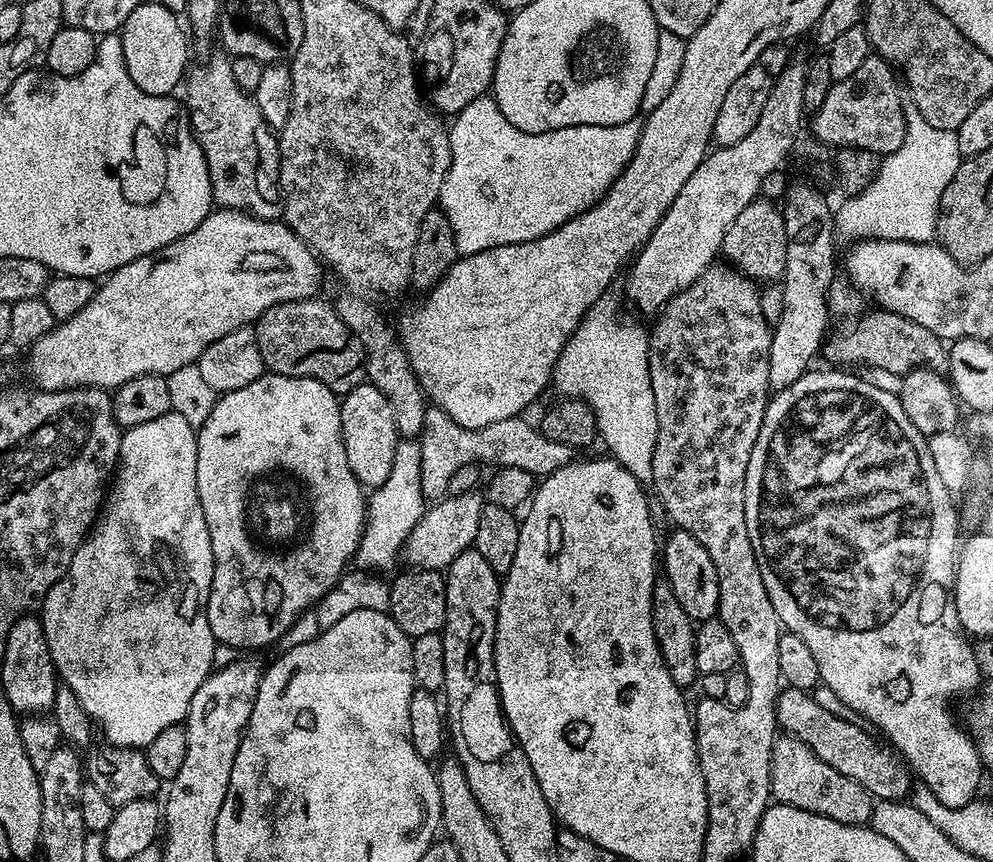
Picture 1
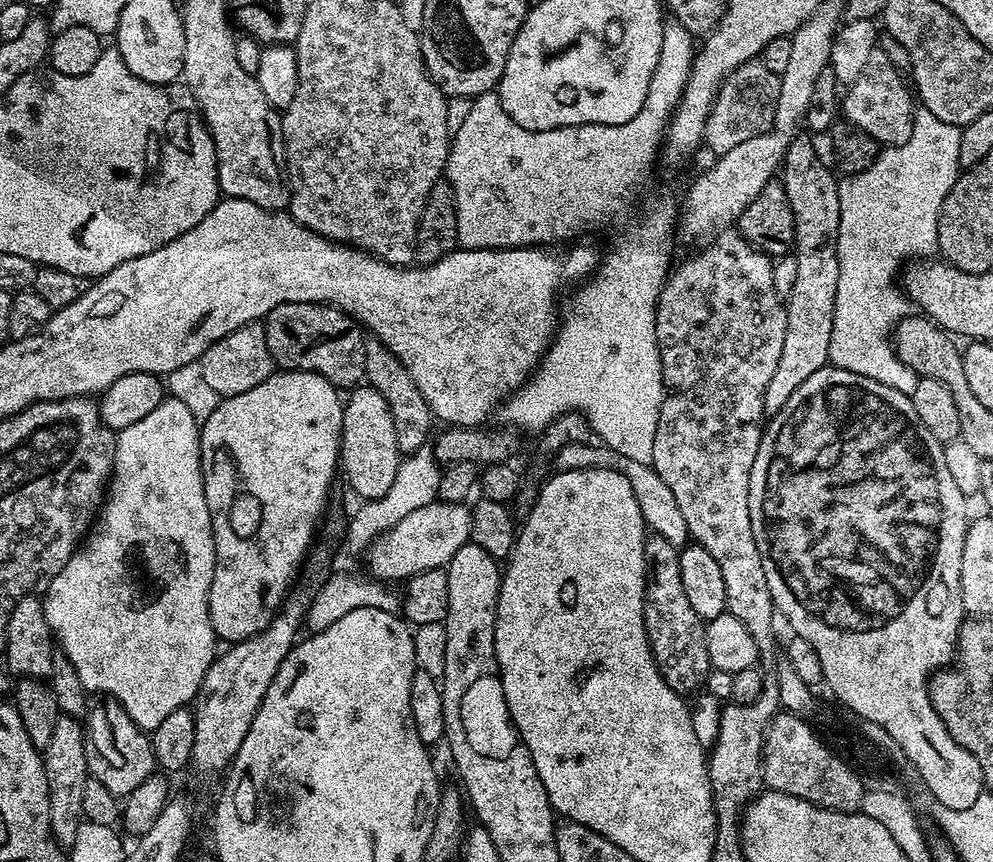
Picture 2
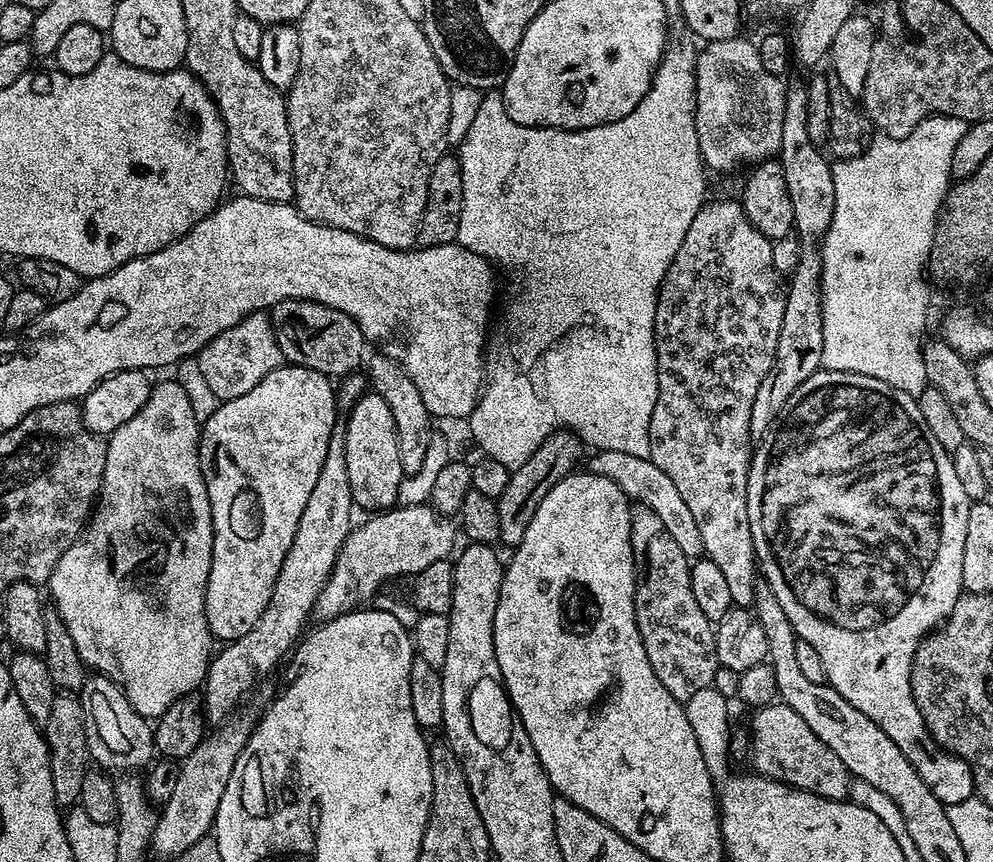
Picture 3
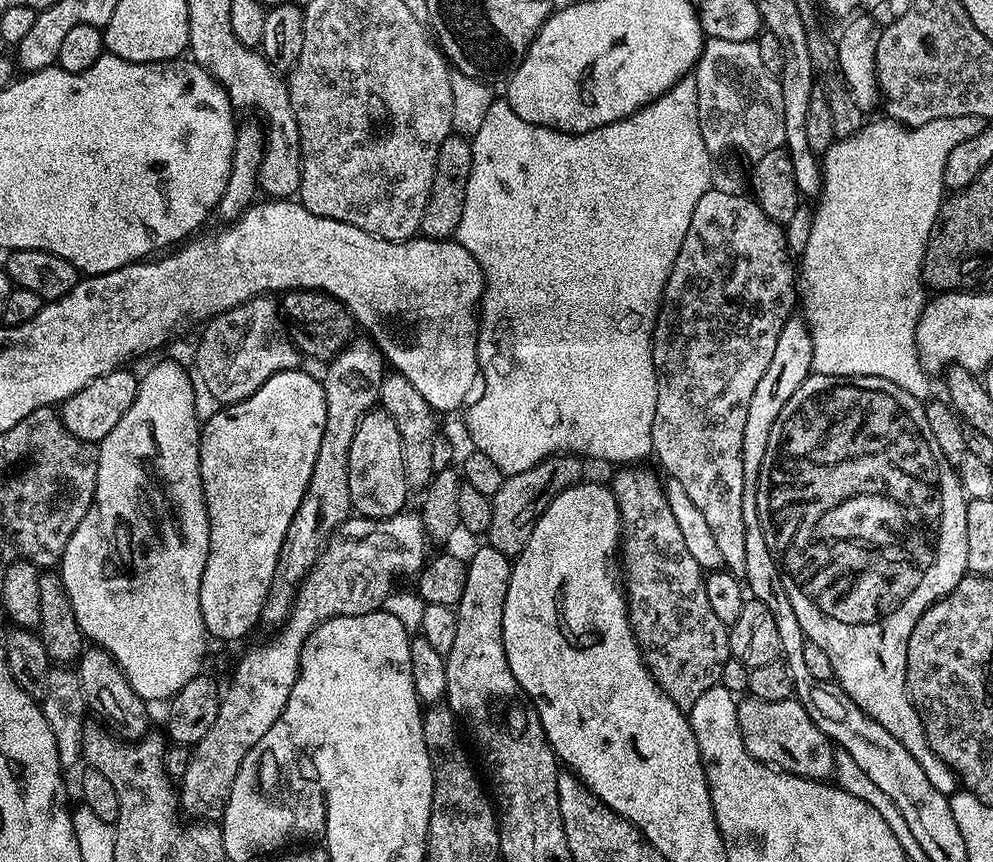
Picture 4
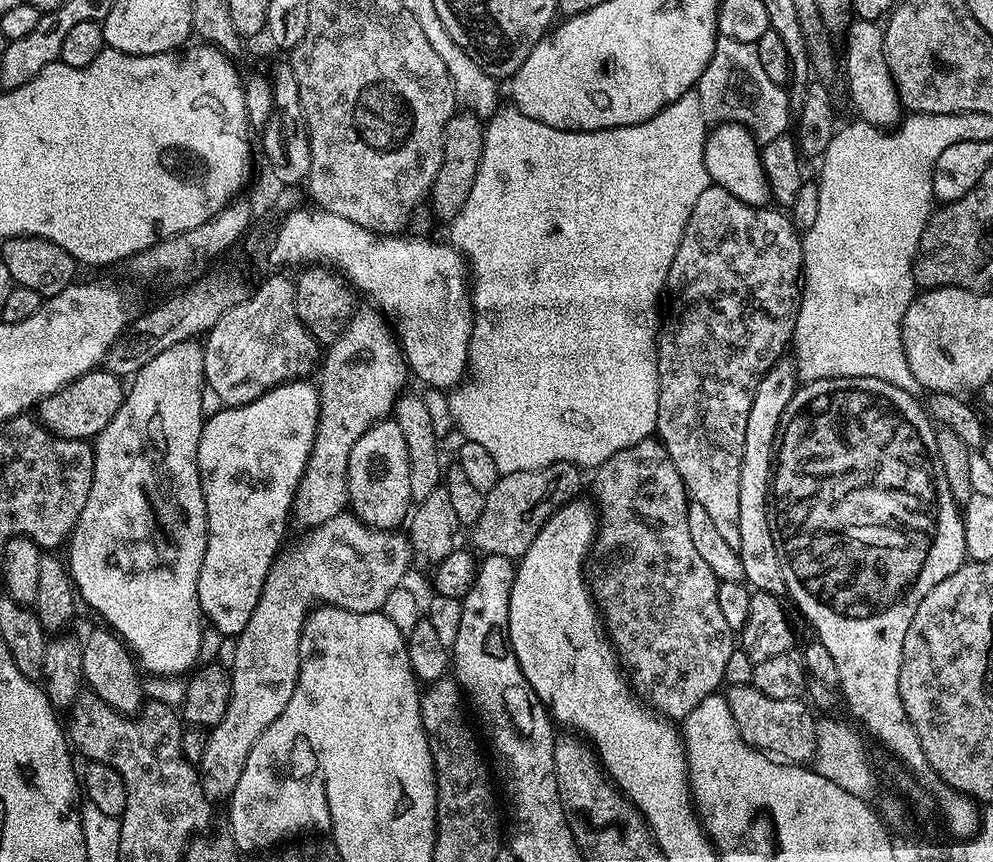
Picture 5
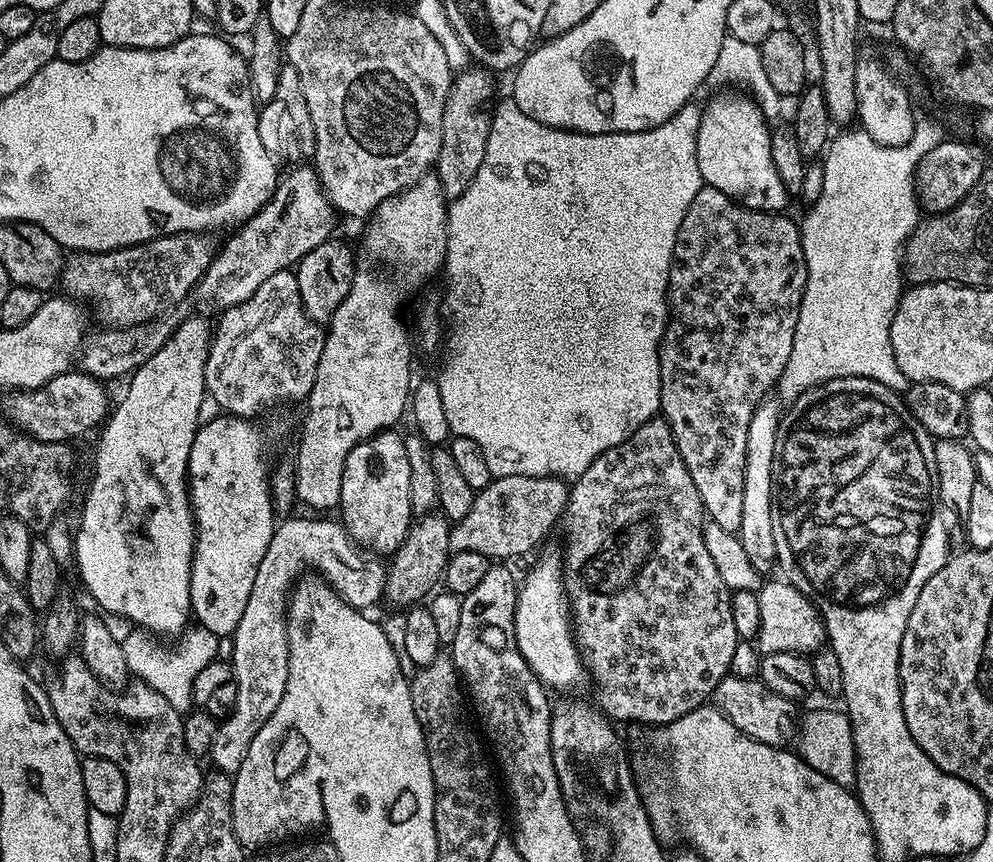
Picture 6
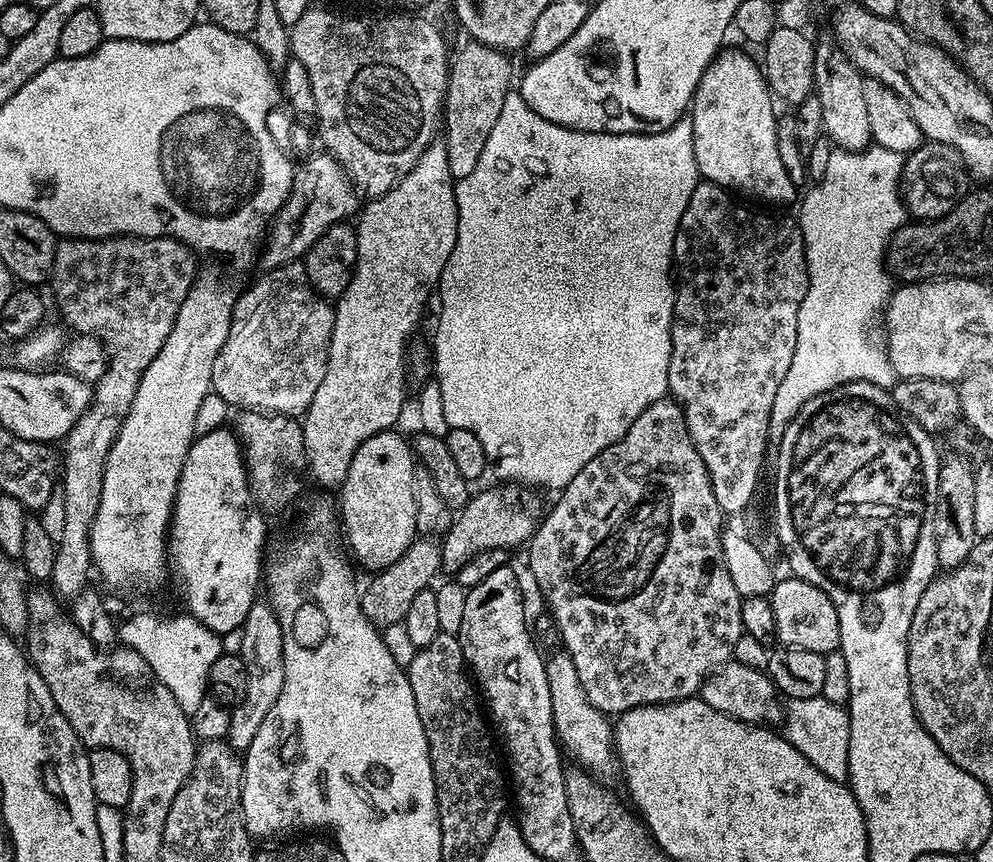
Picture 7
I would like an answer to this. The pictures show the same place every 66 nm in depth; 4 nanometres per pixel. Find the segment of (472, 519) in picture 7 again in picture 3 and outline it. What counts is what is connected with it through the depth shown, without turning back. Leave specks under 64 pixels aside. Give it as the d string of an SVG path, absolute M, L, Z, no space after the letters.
M561 430L550 434L520 468L512 472L506 490L495 500L498 506L498 530L500 531L499 543L515 546L522 542L522 534L526 534L526 526L530 526L530 518L534 518L534 510L538 510L538 502L546 498L546 494L562 478L566 478L577 467L576 459L580 456L582 441L574 432Z

